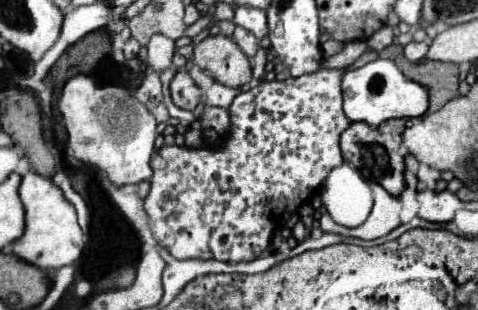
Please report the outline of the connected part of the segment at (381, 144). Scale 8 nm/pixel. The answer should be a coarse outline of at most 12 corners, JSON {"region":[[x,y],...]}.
{"region":[[364,122],[342,132],[344,162],[398,196],[404,158],[390,134]]}

